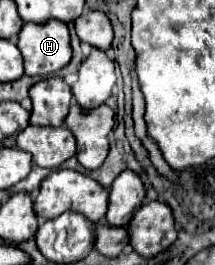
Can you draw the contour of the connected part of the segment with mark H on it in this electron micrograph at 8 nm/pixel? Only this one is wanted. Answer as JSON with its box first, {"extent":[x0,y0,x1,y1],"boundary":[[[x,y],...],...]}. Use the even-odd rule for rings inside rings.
{"extent":[18,22,72,76],"boundary":[[[26,22],[18,34],[18,48],[22,50],[28,76],[54,74],[72,58],[70,34],[64,22],[46,22],[46,26]]]}

